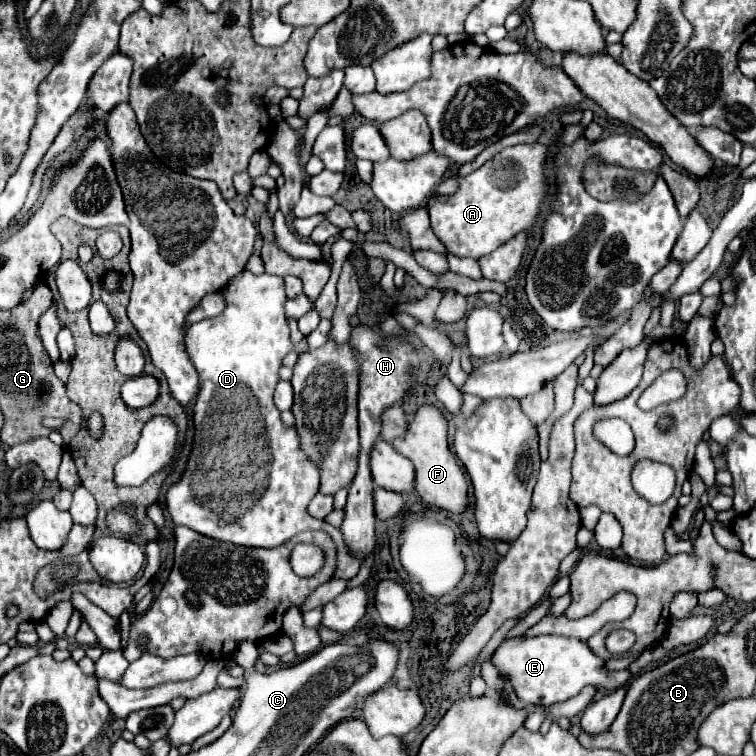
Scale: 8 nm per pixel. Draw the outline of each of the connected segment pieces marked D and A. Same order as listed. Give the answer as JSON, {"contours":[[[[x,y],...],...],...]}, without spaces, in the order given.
{"contours":[[[[248,270],[240,272],[228,288],[224,288],[226,308],[216,318],[200,320],[192,324],[186,332],[186,348],[192,364],[200,374],[200,392],[194,406],[194,450],[188,460],[186,474],[178,484],[174,484],[166,494],[168,512],[174,524],[188,526],[208,538],[234,542],[240,546],[256,548],[274,548],[290,540],[296,532],[302,530],[326,530],[332,540],[338,544],[340,552],[340,572],[336,576],[352,578],[360,570],[360,556],[350,554],[344,544],[340,526],[332,526],[324,520],[316,520],[308,514],[306,506],[310,498],[320,488],[320,466],[308,460],[300,450],[300,438],[294,426],[286,426],[280,418],[272,394],[280,382],[278,370],[288,352],[308,352],[308,342],[302,338],[298,344],[290,340],[290,330],[284,316],[286,302],[283,278],[263,273],[254,275]]],[[[544,144],[504,148],[470,176],[458,178],[460,186],[454,196],[438,196],[430,200],[428,212],[432,230],[450,254],[480,260],[536,222],[536,208],[548,190],[542,166],[546,154],[548,148]]]]}

